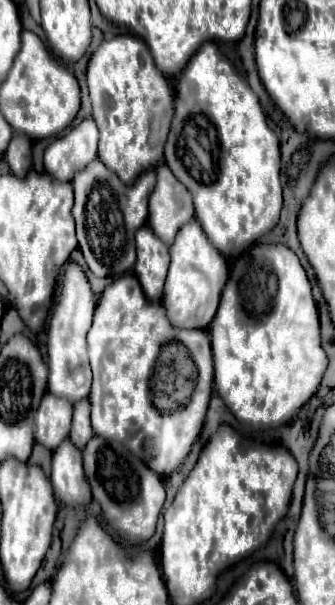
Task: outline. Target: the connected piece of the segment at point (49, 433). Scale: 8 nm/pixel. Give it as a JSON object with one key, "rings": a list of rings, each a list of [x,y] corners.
{"rings":[[[46,392],[36,412],[34,440],[46,446],[48,450],[54,450],[62,440],[68,438],[70,424],[72,424],[72,404]]]}

